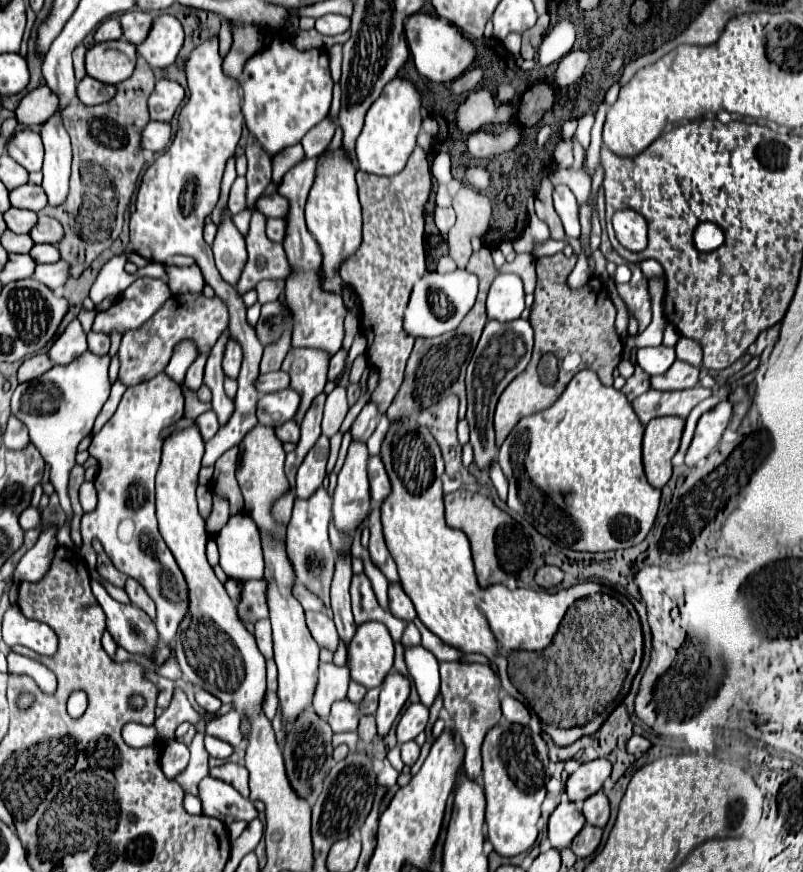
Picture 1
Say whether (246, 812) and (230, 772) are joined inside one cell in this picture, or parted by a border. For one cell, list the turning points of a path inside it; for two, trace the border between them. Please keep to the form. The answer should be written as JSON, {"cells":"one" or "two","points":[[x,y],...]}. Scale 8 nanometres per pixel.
{"cells":"two","points":[[210,774],[232,785],[243,797],[250,798]]}

